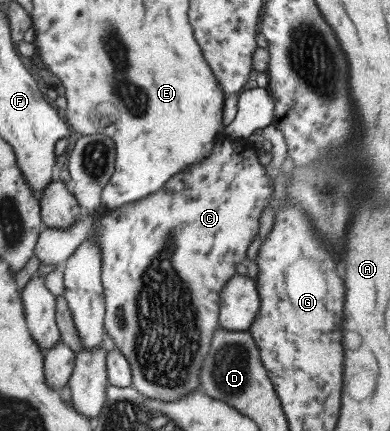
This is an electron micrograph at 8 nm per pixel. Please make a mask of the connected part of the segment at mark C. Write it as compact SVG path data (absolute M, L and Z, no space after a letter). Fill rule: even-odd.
M226 137L219 138L212 145L213 151L203 161L176 173L158 191L150 193L148 197L142 197L140 201L123 205L122 208L108 212L100 210L94 215L94 223L90 228L90 238L100 248L100 280L105 305L103 315L103 327L106 335L113 341L113 345L128 361L131 369L131 387L141 393L143 397L160 399L160 401L176 401L198 387L198 373L204 357L210 351L210 337L218 325L219 294L224 285L236 274L234 268L238 263L243 262L246 249L254 235L258 233L262 213L268 209L266 205L272 201L273 183L269 181L264 166L259 163L257 153L247 148L242 141L228 140Z

